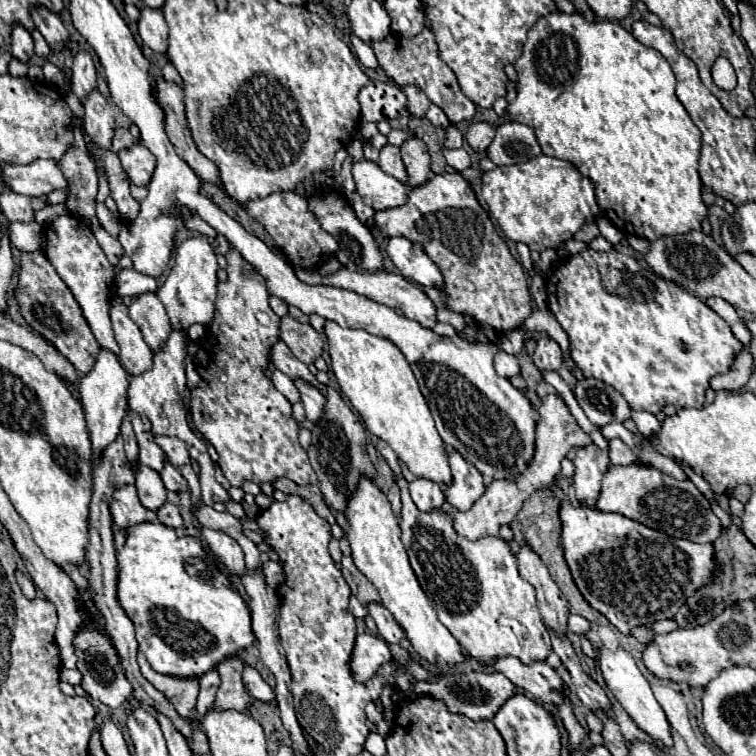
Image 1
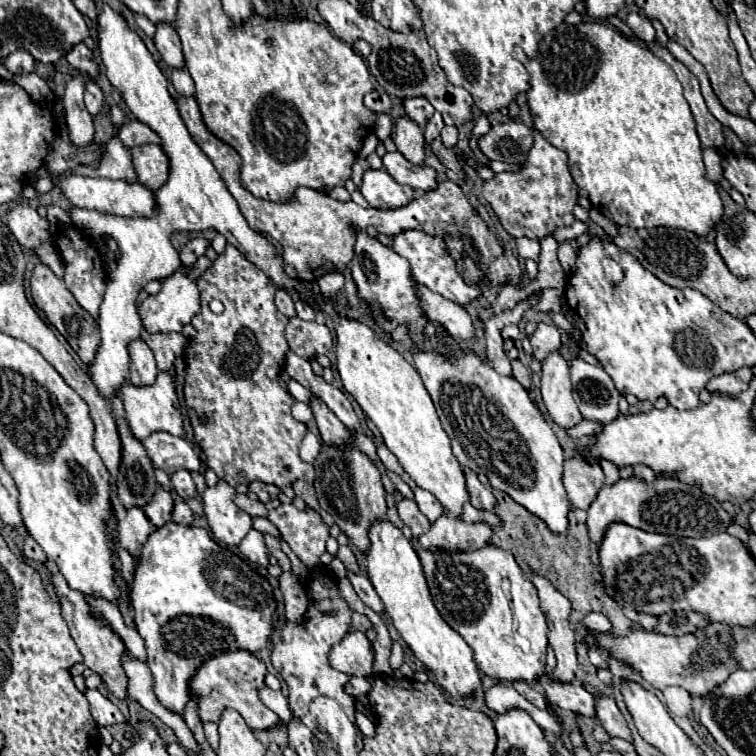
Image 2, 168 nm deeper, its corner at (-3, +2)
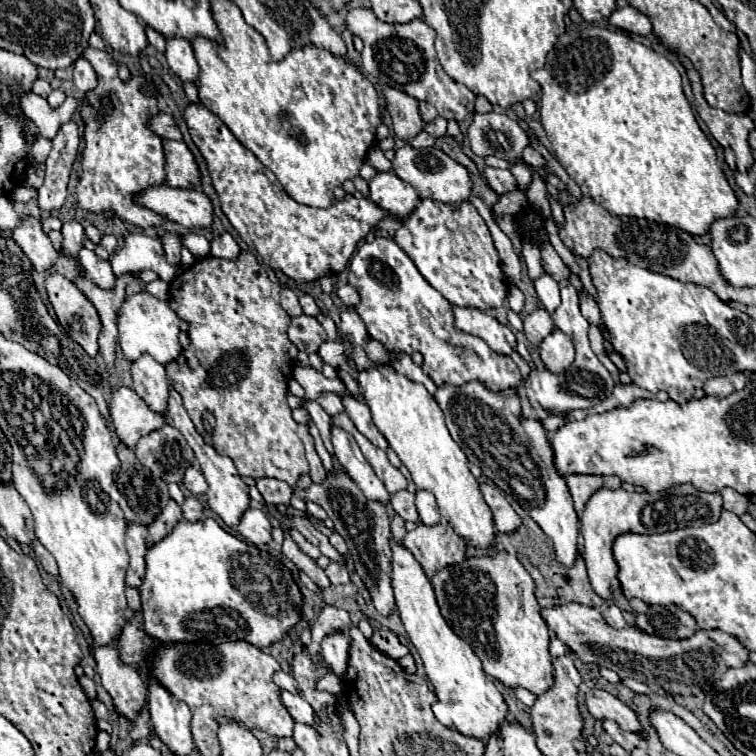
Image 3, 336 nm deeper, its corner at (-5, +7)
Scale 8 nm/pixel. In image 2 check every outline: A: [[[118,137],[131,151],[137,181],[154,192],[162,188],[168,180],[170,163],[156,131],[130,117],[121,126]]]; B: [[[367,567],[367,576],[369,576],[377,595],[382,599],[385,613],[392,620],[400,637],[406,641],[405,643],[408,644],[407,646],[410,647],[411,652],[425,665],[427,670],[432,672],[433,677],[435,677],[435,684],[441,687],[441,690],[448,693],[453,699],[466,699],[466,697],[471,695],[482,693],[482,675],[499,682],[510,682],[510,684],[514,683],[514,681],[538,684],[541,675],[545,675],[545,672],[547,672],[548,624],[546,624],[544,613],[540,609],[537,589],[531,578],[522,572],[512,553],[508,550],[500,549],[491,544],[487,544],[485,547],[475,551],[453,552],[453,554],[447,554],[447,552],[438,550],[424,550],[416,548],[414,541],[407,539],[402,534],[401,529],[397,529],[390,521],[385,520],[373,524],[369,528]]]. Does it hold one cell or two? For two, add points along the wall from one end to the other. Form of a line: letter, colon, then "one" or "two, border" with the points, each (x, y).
A: two, border (160, 144), (146, 143), (130, 149)
B: two, border (417, 548), (417, 556), (433, 605), (437, 612), (471, 649), (473, 661), (482, 674)

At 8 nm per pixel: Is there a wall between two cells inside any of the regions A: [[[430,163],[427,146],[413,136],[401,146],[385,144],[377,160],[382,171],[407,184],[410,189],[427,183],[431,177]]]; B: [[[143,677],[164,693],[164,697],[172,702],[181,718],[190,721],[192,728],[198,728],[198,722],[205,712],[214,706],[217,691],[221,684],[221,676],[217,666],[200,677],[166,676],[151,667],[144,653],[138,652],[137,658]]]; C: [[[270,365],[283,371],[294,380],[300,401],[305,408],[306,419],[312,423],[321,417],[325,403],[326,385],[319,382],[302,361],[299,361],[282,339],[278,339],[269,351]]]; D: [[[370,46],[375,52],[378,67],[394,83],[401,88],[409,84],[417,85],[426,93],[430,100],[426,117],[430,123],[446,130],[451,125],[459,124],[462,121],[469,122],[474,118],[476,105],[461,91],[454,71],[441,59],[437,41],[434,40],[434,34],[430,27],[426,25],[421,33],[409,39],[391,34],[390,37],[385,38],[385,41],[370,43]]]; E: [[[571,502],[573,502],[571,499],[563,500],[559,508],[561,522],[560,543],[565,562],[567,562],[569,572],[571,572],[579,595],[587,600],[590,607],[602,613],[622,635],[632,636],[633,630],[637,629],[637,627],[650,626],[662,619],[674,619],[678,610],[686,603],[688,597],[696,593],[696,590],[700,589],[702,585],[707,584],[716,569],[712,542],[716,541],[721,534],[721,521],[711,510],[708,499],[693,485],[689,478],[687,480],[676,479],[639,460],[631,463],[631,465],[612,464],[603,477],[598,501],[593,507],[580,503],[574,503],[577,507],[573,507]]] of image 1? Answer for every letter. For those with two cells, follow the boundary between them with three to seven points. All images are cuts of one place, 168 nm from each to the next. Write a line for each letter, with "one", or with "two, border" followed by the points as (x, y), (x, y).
A: two, border (400, 146), (400, 157), (407, 175), (407, 183)
B: two, border (200, 678), (198, 680), (199, 690), (196, 697), (196, 713), (199, 720)
C: two, border (293, 379), (299, 376), (314, 384), (323, 393)
D: two, border (430, 103), (436, 104), (444, 112), (451, 124)
E: two, border (594, 506), (600, 510), (622, 513), (671, 536), (699, 543), (711, 543)

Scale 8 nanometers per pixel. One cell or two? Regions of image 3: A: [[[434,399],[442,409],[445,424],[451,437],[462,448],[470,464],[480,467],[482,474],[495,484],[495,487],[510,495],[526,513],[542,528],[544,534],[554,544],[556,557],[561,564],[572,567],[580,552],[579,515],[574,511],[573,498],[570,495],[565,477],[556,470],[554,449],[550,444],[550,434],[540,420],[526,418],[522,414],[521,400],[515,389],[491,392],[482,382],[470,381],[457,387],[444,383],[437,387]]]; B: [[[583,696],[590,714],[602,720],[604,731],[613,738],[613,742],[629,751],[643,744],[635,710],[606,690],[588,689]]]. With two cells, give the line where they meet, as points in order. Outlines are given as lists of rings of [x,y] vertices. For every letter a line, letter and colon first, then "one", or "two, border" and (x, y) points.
A: one
B: two, border (602, 721), (607, 718), (613, 719), (622, 728), (640, 734)

